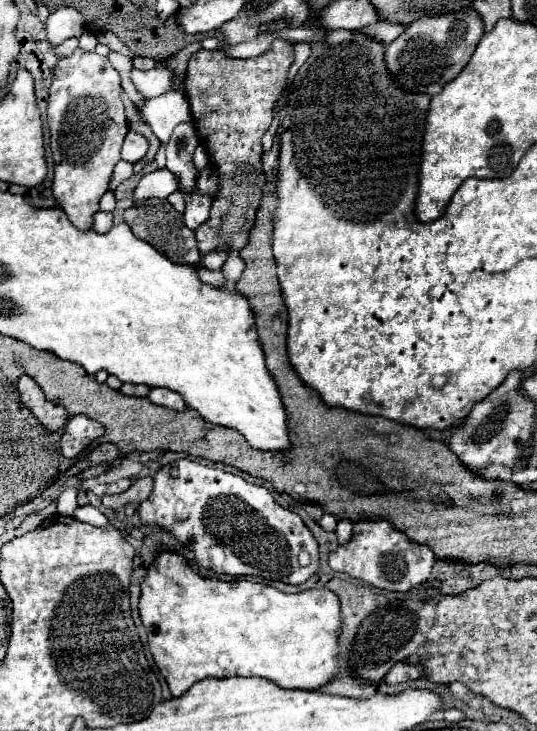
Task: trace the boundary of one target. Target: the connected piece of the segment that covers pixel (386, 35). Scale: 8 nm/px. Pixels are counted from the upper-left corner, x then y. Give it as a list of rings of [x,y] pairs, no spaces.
[[[386,21],[374,23],[374,25],[366,25],[366,27],[360,27],[360,29],[354,29],[354,33],[366,33],[366,37],[378,39],[384,45],[390,45],[402,31],[404,31],[402,25],[392,25],[392,23],[386,23]]]

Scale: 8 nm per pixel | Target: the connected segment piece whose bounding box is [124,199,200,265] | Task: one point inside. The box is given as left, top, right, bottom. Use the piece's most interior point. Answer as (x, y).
(156, 222)

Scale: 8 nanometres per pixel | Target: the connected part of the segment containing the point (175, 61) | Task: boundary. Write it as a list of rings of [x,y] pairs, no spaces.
[[[192,43],[192,45],[188,45],[188,47],[184,47],[178,55],[174,55],[174,57],[170,57],[170,59],[166,59],[164,61],[164,65],[168,67],[168,69],[172,69],[178,77],[186,77],[186,67],[188,67],[188,61],[190,61],[190,57],[194,55],[194,53],[198,53],[202,47],[200,47],[200,43]]]

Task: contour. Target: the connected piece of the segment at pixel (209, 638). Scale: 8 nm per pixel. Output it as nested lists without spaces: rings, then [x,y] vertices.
[[[160,547],[156,561],[148,567],[146,577],[142,581],[142,595],[140,595],[140,619],[142,619],[146,633],[148,633],[148,649],[150,649],[154,663],[158,665],[160,673],[166,679],[174,697],[184,695],[196,681],[202,681],[206,677],[218,677],[218,679],[234,677],[234,675],[238,675],[238,677],[262,677],[262,679],[268,679],[268,681],[280,685],[282,689],[318,689],[318,687],[326,685],[338,673],[338,657],[336,657],[336,651],[338,651],[336,649],[336,633],[338,633],[338,623],[340,623],[338,611],[340,611],[338,597],[334,597],[334,593],[330,593],[328,589],[310,589],[310,591],[290,595],[290,593],[282,593],[270,585],[260,585],[260,583],[254,583],[248,579],[226,583],[220,579],[202,577],[186,563],[186,559],[182,555],[166,549],[166,547]]]

